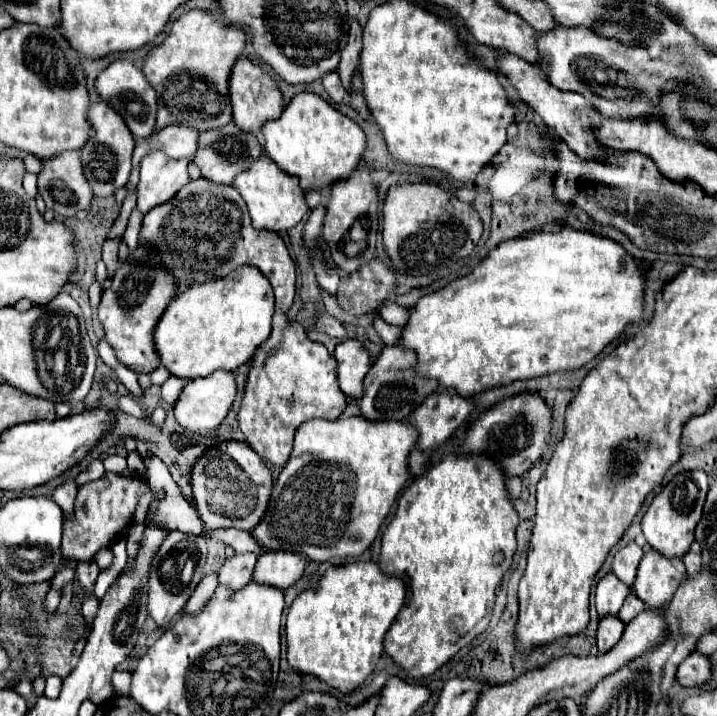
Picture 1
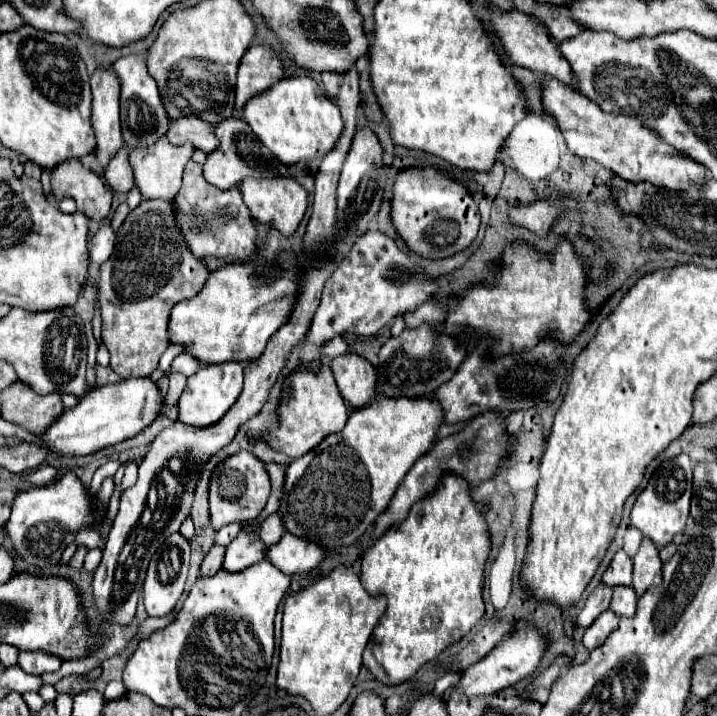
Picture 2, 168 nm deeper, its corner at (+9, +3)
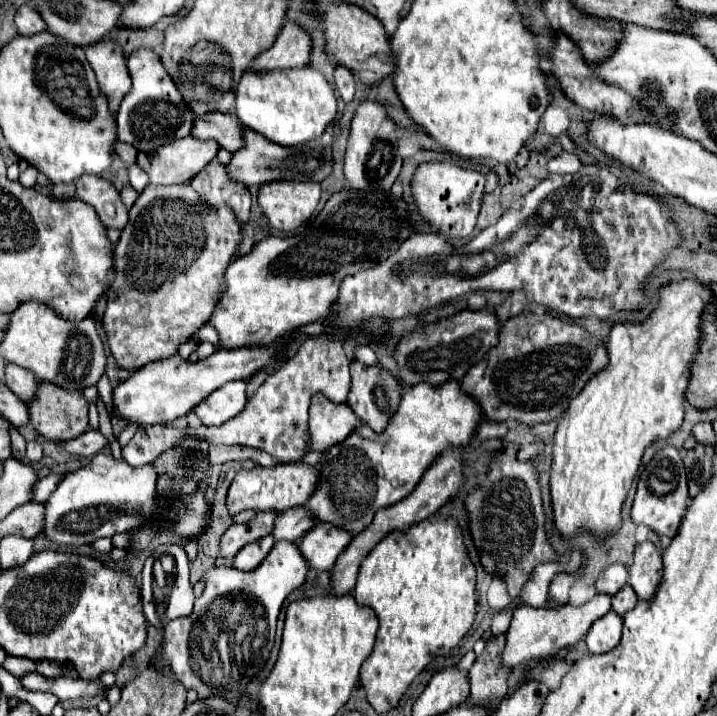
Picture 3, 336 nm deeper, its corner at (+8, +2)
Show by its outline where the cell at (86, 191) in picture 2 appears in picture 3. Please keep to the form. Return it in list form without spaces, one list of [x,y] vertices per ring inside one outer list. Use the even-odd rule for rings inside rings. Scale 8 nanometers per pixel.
[[[80,176],[76,182],[76,196],[90,204],[106,228],[122,230],[128,220],[128,210],[124,208],[118,190],[110,180],[100,176]]]

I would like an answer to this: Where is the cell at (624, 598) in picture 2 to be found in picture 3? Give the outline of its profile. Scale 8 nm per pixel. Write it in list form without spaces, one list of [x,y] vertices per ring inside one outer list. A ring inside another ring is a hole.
[[[626,584],[626,588],[622,588],[618,594],[612,596],[612,610],[618,616],[624,616],[628,610],[632,610],[638,602],[638,596],[634,592],[634,588],[630,584]]]

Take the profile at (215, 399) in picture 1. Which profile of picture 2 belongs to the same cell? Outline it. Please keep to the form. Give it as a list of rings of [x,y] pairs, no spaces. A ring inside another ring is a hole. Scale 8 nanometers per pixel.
[[[221,363],[221,365],[207,365],[201,367],[193,377],[189,377],[187,387],[179,397],[179,421],[193,425],[193,427],[209,427],[217,423],[237,401],[239,393],[243,391],[243,363]]]

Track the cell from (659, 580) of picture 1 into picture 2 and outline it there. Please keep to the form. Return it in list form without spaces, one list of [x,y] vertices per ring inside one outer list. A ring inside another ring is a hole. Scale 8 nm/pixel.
[[[643,539],[637,555],[633,557],[633,583],[637,597],[641,597],[647,589],[661,585],[661,569],[663,563],[657,553],[657,545],[651,539]]]

